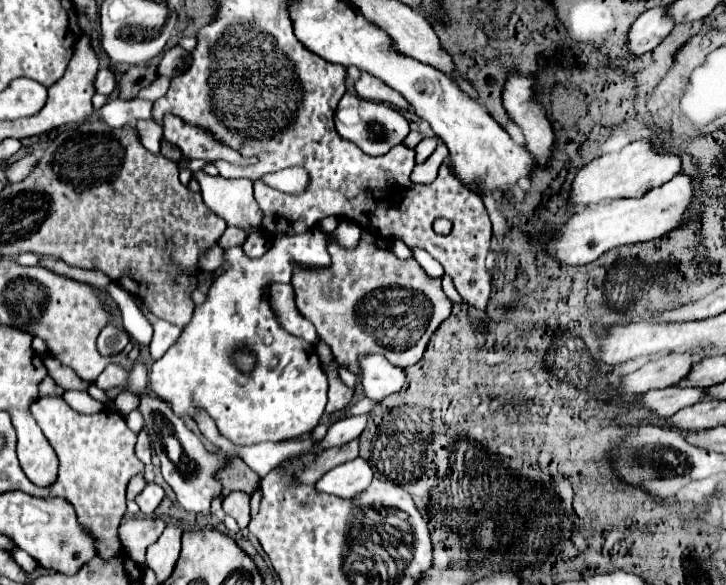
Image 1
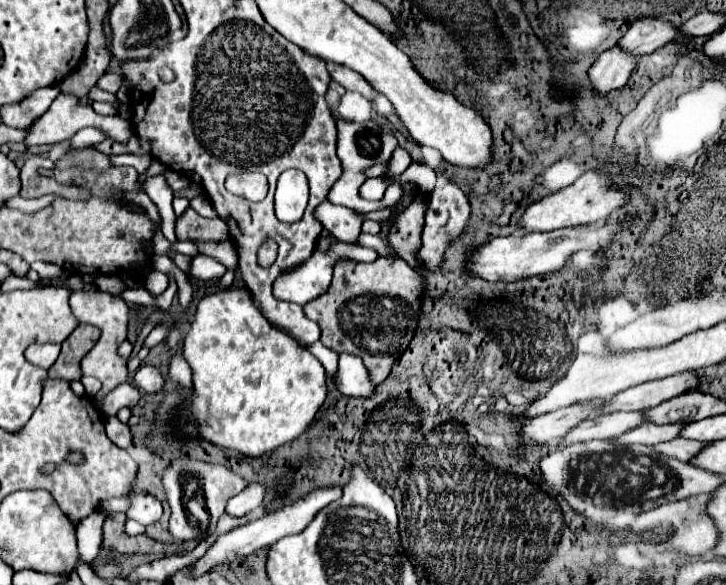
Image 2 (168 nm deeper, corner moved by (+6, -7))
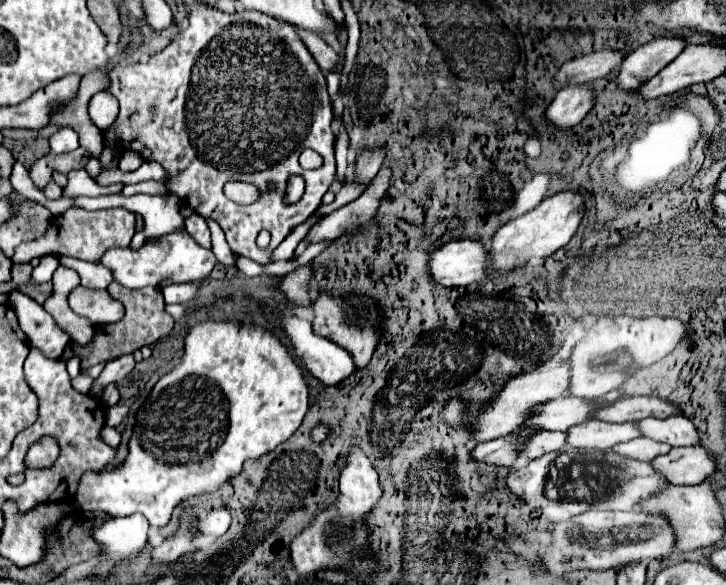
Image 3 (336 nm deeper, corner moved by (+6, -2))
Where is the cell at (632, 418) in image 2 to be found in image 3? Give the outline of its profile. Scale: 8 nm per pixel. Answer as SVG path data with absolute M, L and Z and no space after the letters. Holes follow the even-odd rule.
M544 430L544 432L540 432L540 434L534 434L528 442L526 442L526 446L524 446L524 454L528 456L528 458L540 458L542 454L546 454L546 452L556 452L556 450L560 450L562 446L566 444L566 432L548 432L548 430Z

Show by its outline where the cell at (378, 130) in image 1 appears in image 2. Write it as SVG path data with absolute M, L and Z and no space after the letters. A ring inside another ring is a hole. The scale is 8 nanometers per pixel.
M338 121L336 123L338 127L338 157L342 161L342 177L336 181L336 185L330 189L328 193L328 199L336 205L344 205L344 207L350 207L358 213L371 213L374 211L391 208L402 197L403 190L400 184L391 184L385 192L385 196L381 201L376 203L368 203L364 199L360 199L358 195L358 189L368 179L366 177L366 169L372 167L372 165L378 165L378 163L384 163L390 159L392 151L396 149L398 141L394 135L382 135L378 131L378 125L374 121L364 121L364 123L348 123L348 121Z

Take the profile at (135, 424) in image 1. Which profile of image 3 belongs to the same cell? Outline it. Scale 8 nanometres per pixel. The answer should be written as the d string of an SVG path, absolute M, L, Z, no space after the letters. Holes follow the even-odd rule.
M111 383L104 388L102 394L102 400L108 407L116 405L119 399L120 395L116 388L115 383Z

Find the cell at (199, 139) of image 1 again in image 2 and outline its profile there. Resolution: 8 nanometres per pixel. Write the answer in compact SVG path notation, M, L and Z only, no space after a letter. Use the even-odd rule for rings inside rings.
M234 173L226 179L226 189L232 191L236 197L244 197L248 201L262 201L268 193L268 181L262 177L262 173Z

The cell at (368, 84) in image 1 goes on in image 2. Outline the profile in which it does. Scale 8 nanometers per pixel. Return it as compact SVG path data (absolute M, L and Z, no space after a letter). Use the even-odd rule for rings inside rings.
M328 63L328 71L330 71L332 81L340 83L348 91L358 91L360 95L364 95L370 101L374 99L374 89L366 83L366 79L360 73L352 71L352 69L344 67L344 65L332 65L332 63Z

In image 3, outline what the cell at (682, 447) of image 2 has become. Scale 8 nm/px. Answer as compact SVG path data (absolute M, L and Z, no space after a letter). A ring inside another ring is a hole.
M636 438L636 440L630 440L630 442L624 442L624 444L614 446L614 450L616 450L620 456L634 458L634 460L652 460L652 458L656 458L656 456L666 454L670 448L672 448L670 444L656 442L656 440L652 440L652 438Z

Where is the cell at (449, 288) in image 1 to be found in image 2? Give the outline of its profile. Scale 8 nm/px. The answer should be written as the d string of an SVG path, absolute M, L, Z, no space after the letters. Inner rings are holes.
M416 195L416 199L406 207L406 211L396 219L394 229L390 233L390 239L392 239L390 247L404 261L408 261L410 267L418 267L416 255L420 251L420 233L424 227L424 213L428 207L428 203L424 199L428 199L428 197Z

